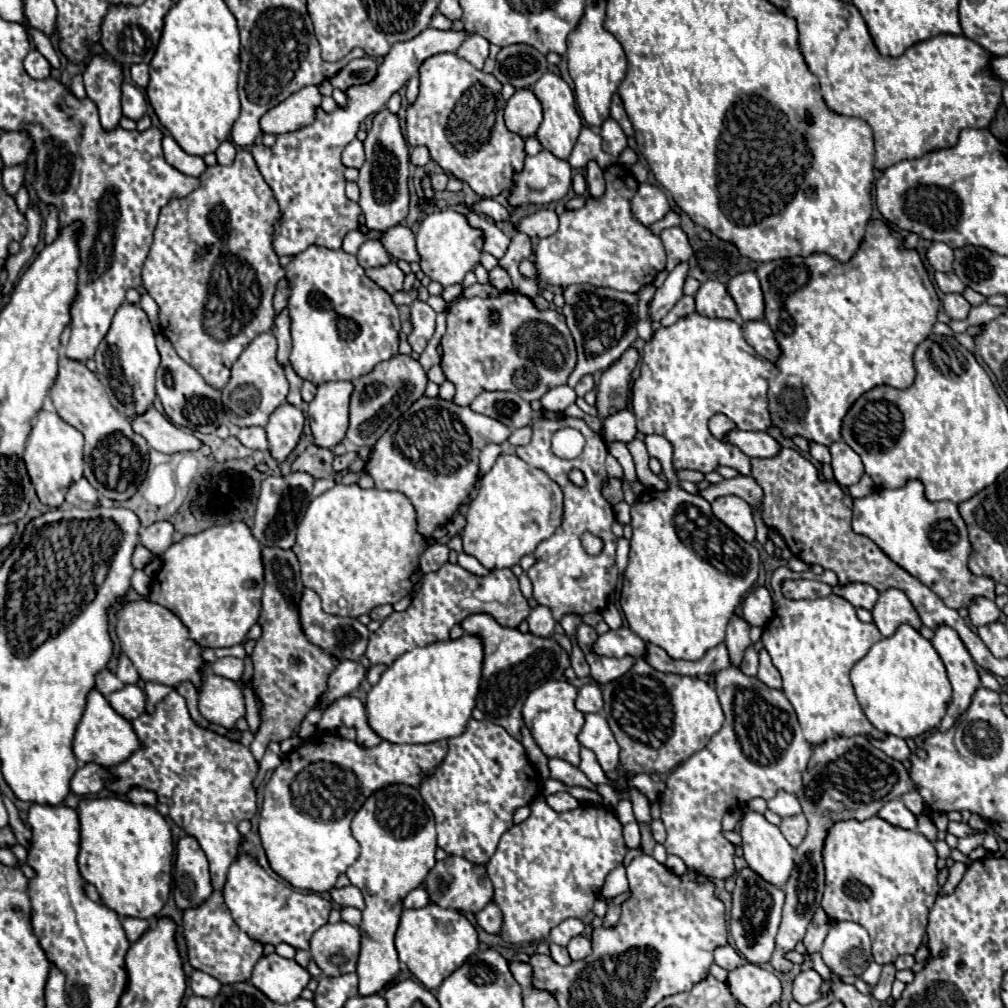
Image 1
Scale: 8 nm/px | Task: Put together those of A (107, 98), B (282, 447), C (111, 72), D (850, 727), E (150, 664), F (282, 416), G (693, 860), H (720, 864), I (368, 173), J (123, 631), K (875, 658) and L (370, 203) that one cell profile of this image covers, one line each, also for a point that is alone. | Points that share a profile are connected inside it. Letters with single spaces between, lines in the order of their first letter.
A C
B F
D
E J
G H
I L
K

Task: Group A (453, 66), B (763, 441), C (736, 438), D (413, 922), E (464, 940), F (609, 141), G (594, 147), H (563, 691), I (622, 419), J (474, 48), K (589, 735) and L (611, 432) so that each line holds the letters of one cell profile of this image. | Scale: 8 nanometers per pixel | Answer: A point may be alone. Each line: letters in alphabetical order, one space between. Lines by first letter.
A
B C
D E
F
G
H
I L
J
K

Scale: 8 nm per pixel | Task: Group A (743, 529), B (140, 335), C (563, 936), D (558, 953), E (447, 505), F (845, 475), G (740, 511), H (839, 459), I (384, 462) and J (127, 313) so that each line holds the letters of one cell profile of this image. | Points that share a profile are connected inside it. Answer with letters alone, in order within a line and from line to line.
A G
B J
C
D
E I
F H

